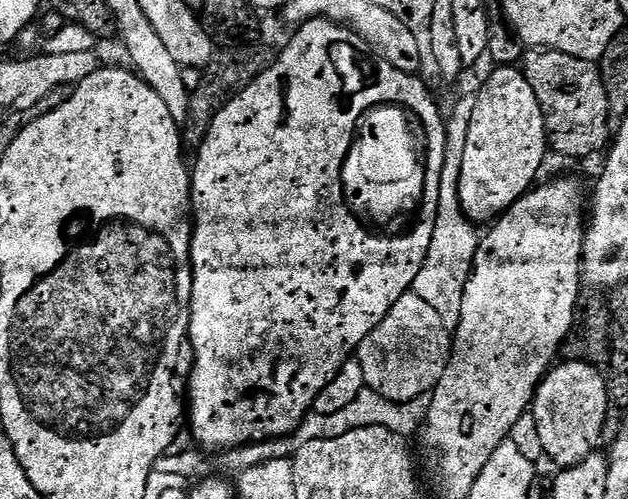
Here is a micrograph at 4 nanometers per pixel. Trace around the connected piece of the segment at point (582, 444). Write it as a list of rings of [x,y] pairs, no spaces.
[[[560,362],[543,376],[529,413],[537,421],[544,456],[562,469],[577,465],[591,455],[602,437],[607,413],[605,381],[602,370],[589,363]]]

